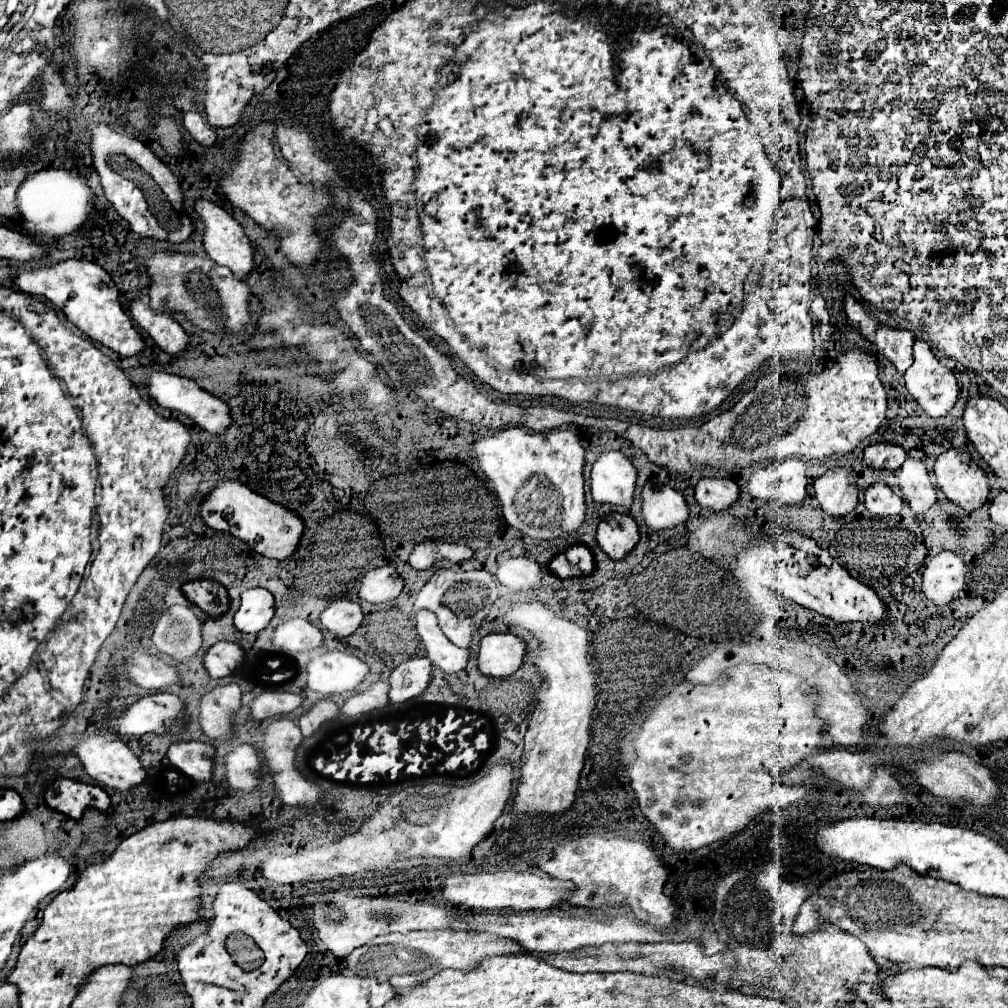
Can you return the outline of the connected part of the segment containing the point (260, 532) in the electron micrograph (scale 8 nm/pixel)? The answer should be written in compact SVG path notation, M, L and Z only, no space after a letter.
M231 479L219 481L203 497L199 505L199 515L207 527L215 531L231 533L233 537L245 541L253 551L273 559L287 559L289 555L293 555L299 537L303 533L303 521L295 513L283 509L281 505L269 501L263 495L253 493L239 481L231 481Z

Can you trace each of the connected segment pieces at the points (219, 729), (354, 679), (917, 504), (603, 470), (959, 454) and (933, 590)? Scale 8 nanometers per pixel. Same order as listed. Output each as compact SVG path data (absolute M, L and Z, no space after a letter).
M235 683L217 685L199 699L199 725L211 739L229 737L231 715L239 709L241 689Z
M329 651L309 659L307 689L317 691L325 697L353 691L367 673L369 667L355 655L349 655L345 651Z
M909 457L901 465L897 477L899 477L901 497L909 501L915 513L925 513L935 503L937 493L923 461Z
M621 451L601 453L591 469L593 501L611 505L631 505L637 469Z
M947 449L941 453L935 461L935 477L947 499L965 511L979 509L989 497L987 473L967 451Z
M941 551L923 573L923 593L939 607L947 607L965 585L965 559L957 551Z

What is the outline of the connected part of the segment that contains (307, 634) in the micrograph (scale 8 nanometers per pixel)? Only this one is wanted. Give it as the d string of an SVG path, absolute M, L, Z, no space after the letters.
M287 619L275 629L271 643L283 649L309 651L323 643L323 635L321 629L311 625L307 619Z

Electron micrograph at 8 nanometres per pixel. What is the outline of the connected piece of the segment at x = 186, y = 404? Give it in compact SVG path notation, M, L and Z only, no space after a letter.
M149 373L145 375L145 387L149 391L149 395L157 401L157 405L165 407L165 409L171 409L171 411L179 411L179 413L185 413L189 415L199 427L211 431L211 433L217 433L217 431L225 431L229 425L231 425L231 417L229 417L229 407L213 397L211 393L203 391L195 381L191 379L185 379L185 377L177 377L177 375L169 375L169 373Z

